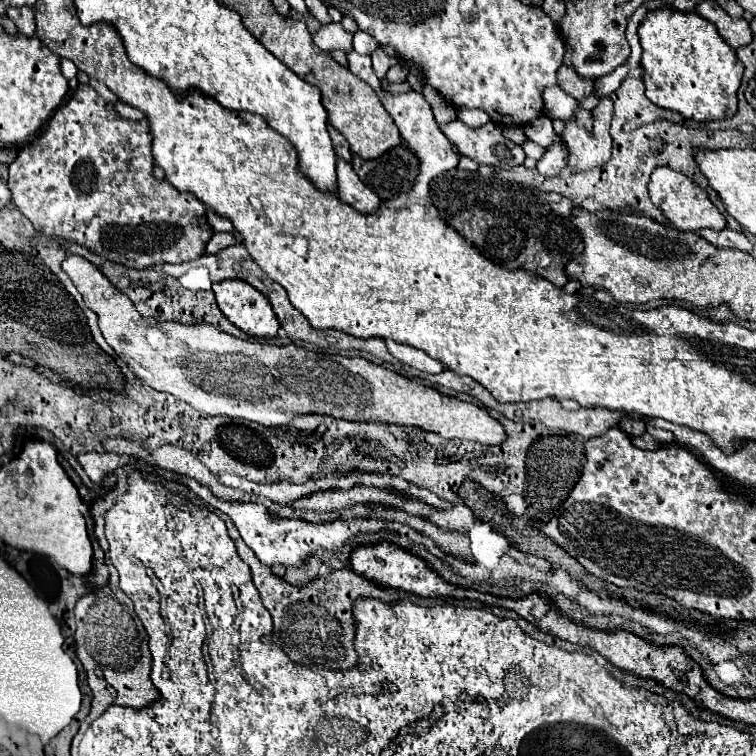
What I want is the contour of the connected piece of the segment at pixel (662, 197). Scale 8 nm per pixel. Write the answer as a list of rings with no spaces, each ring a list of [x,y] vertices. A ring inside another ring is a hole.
[[[667,166],[655,168],[649,180],[649,198],[655,206],[659,206],[665,216],[671,220],[671,224],[677,230],[691,230],[691,232],[699,232],[701,228],[713,228],[713,230],[723,230],[727,226],[725,216],[717,210],[717,206],[709,200],[709,194],[697,186],[691,178],[687,178],[685,174],[671,170]]]

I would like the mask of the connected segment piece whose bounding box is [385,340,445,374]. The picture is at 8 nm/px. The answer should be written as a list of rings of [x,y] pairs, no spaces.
[[[385,340],[385,344],[387,344],[391,356],[395,356],[403,364],[409,364],[409,366],[423,370],[423,372],[429,372],[429,374],[439,374],[439,372],[445,370],[445,366],[439,360],[429,358],[419,348],[413,348],[413,346],[407,346],[407,344],[397,344],[393,340]]]

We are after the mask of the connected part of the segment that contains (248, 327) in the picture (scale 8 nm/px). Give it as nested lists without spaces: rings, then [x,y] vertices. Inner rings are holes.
[[[223,280],[213,284],[213,292],[221,312],[249,336],[275,338],[279,334],[279,320],[265,294],[243,280]]]

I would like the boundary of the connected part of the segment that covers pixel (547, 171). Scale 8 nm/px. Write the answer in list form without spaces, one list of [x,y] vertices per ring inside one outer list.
[[[555,142],[549,148],[545,148],[545,154],[537,162],[537,170],[543,176],[557,176],[561,168],[565,168],[569,162],[569,150],[563,142]]]

